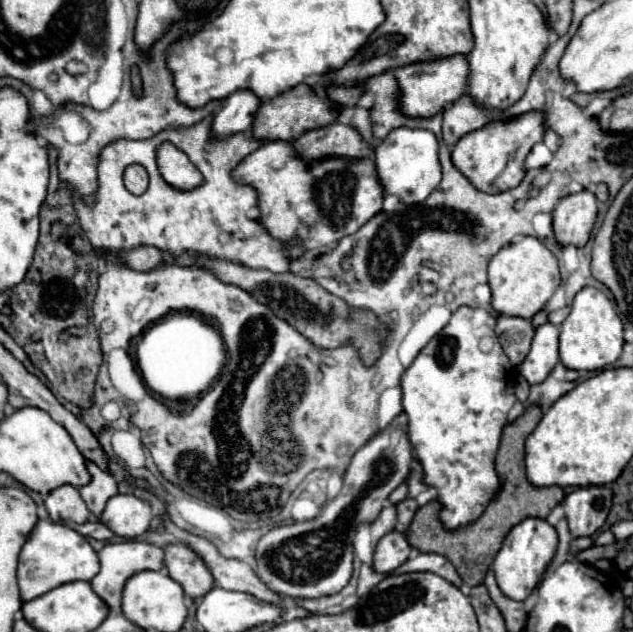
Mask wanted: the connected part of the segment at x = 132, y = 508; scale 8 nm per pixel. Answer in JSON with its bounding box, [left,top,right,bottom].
[100,494,152,538]

